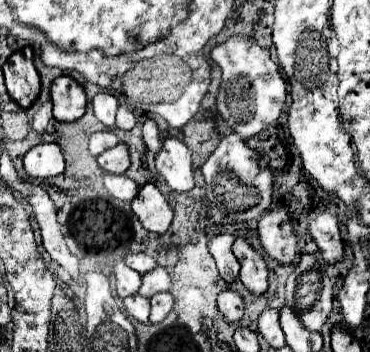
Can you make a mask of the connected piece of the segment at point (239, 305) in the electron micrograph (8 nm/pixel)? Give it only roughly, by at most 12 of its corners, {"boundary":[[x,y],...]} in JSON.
{"boundary":[[226,289],[218,295],[218,309],[228,323],[242,317],[240,293]]}

